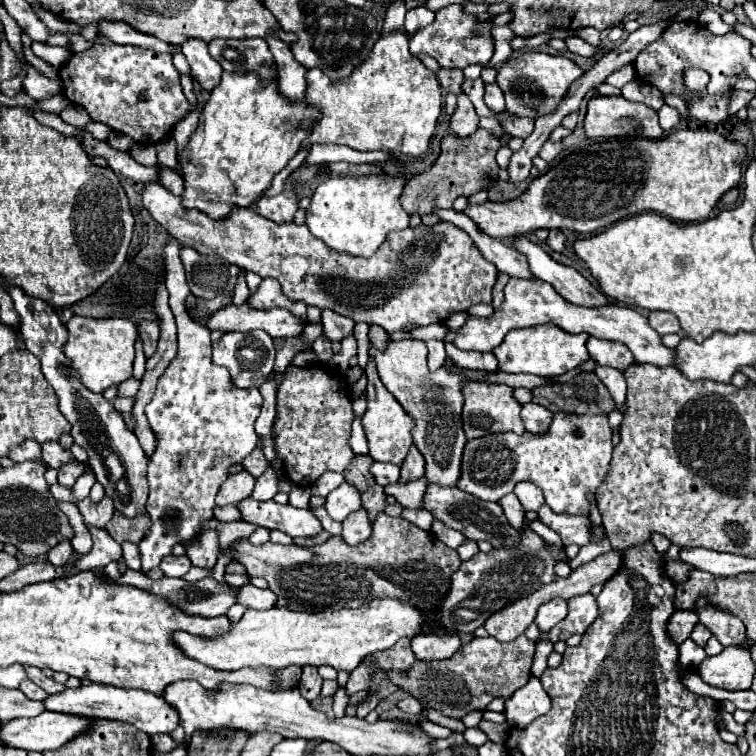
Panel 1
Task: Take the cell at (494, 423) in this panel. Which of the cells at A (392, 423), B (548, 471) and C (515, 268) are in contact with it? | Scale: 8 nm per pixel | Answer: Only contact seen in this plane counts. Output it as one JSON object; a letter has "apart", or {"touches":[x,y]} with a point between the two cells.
{"A":"apart","B":{"touches":[495,432]},"C":"apart"}

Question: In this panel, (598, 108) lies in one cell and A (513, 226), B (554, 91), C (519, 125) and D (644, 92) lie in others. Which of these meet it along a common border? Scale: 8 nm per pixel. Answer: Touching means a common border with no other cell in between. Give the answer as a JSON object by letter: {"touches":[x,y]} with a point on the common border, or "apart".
{"A":{"touches":[628,136]},"B":"apart","C":"apart","D":{"touches":[639,101]}}

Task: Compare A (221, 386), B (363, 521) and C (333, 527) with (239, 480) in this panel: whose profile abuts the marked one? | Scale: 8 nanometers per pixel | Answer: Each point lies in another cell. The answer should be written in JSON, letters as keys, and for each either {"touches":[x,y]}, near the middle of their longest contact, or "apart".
{"A":{"touches":[218,489]},"B":"apart","C":"apart"}

